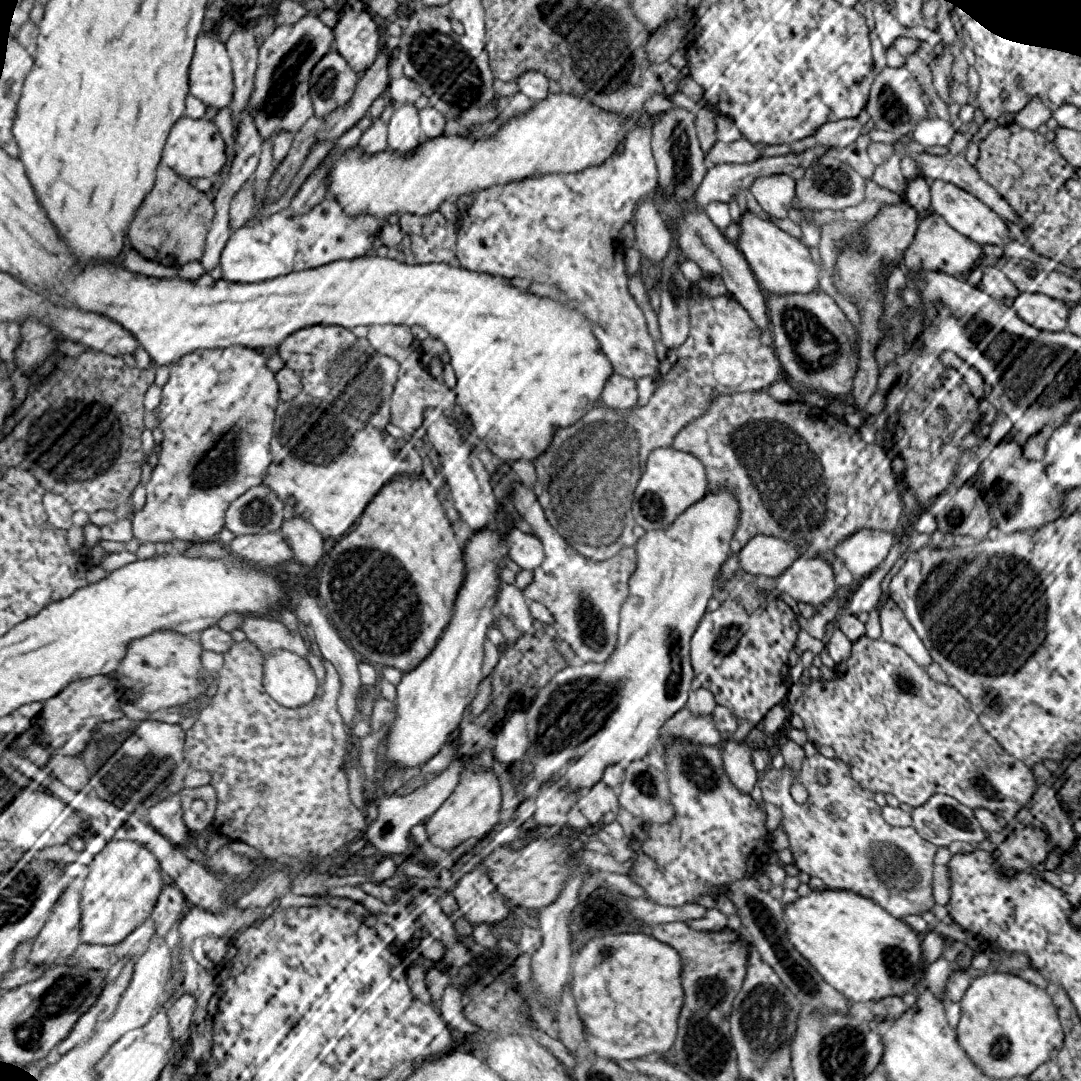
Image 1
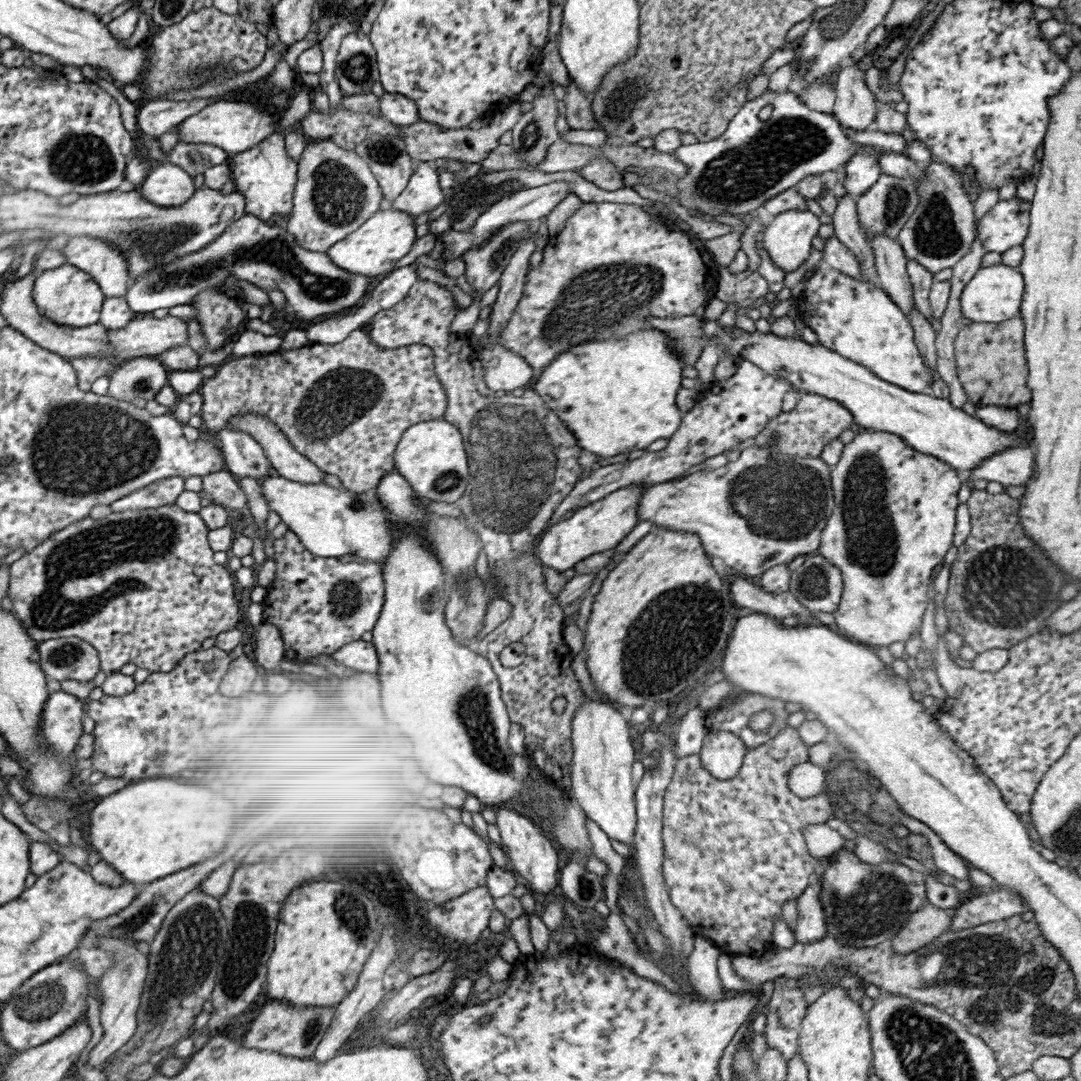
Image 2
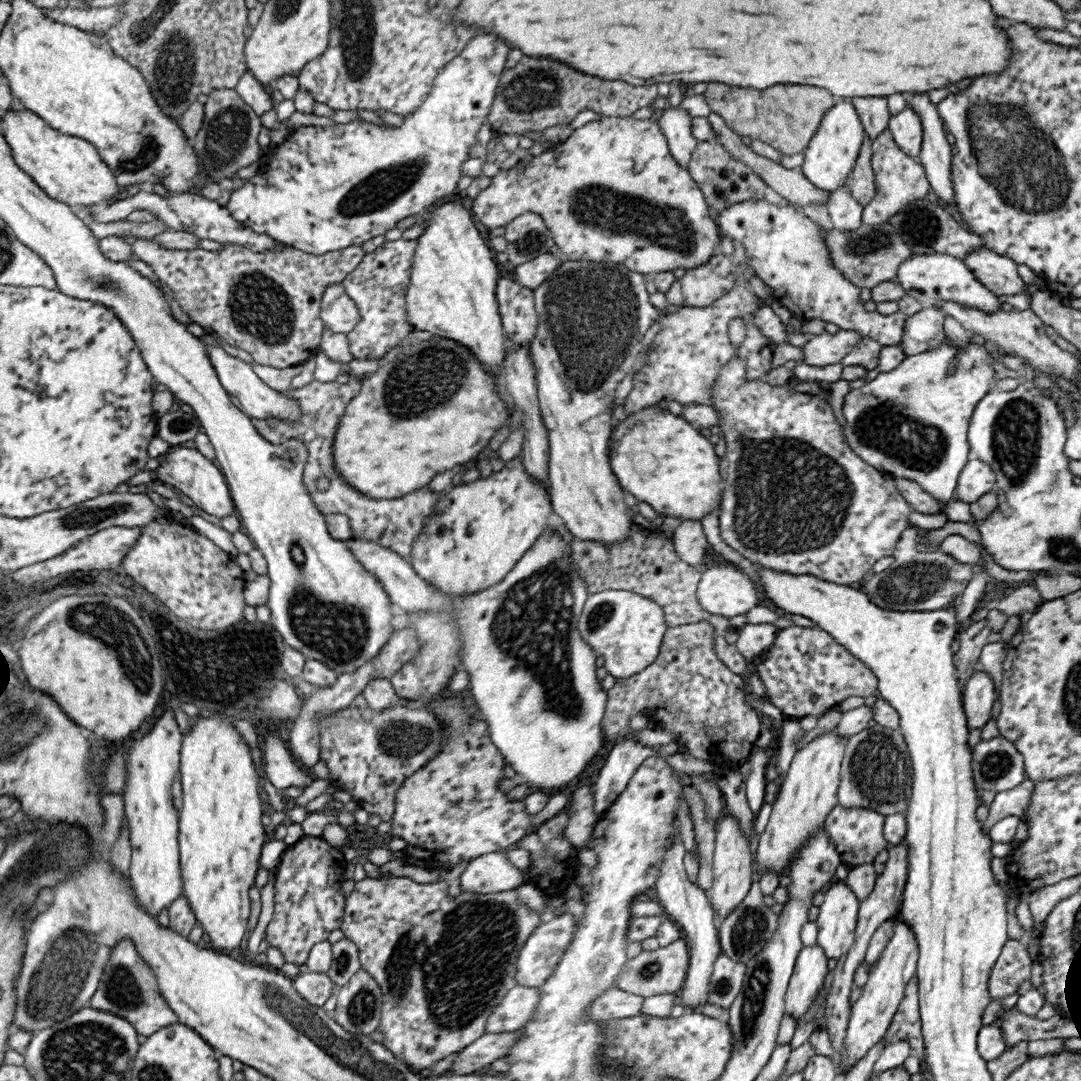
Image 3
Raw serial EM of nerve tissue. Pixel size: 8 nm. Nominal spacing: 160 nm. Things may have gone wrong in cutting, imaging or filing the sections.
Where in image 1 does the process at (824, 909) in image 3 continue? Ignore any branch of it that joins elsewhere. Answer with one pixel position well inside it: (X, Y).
(1044, 313)

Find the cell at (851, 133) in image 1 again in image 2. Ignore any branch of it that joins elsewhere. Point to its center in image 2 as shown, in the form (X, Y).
(400, 110)

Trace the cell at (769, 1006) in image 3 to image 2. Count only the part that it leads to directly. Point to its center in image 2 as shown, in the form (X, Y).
(269, 257)

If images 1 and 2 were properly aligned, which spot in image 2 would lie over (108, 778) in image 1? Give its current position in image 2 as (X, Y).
(870, 917)

